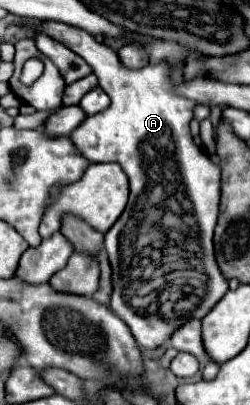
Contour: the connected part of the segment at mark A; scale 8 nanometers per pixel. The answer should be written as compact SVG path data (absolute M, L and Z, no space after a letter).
M45 21L41 23L39 27L35 27L37 33L45 33L49 35L51 39L63 43L65 47L69 47L71 51L75 51L77 55L81 55L91 67L93 67L93 73L97 75L99 79L99 87L109 95L111 99L111 105L99 113L99 115L91 115L87 117L69 137L73 141L73 145L77 147L77 151L91 163L119 163L121 169L125 171L125 175L129 177L129 203L125 207L125 211L121 213L121 217L117 219L117 223L105 233L105 249L109 253L109 261L111 261L111 267L113 267L113 295L111 295L111 309L115 311L115 315L119 315L121 321L127 323L127 327L131 329L135 341L145 347L145 349L155 349L159 345L163 345L173 329L177 329L179 325L183 325L189 317L197 317L197 319L203 319L205 313L209 313L209 309L213 309L213 305L227 293L227 281L225 277L221 277L221 271L217 269L217 263L213 261L213 229L215 229L215 223L217 223L217 213L219 213L219 175L221 175L221 169L219 165L211 163L209 157L199 149L195 147L193 143L193 137L189 133L189 121L193 117L193 101L185 101L183 97L173 97L173 93L169 93L169 89L165 89L165 65L147 65L145 69L139 69L139 71L129 71L129 69L121 69L121 63L117 61L117 53L111 51L107 45L103 43L97 43L93 37L89 37L89 33L85 33L83 29L73 29L71 25L61 25L61 23L55 23L55 21Z

